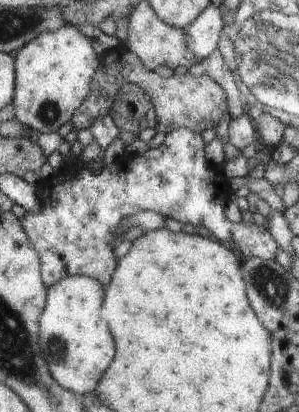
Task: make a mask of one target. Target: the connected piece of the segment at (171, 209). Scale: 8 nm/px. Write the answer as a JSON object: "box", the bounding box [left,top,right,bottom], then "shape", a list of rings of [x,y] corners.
{"box":[20,127,277,286],"shape":[[[184,127],[175,128],[165,133],[159,146],[149,148],[143,154],[123,152],[112,158],[101,170],[90,172],[84,166],[70,163],[63,165],[43,181],[37,179],[37,184],[33,187],[40,205],[39,212],[26,211],[20,220],[23,231],[29,236],[41,260],[42,282],[52,286],[68,275],[86,275],[103,286],[110,282],[115,266],[119,265],[119,258],[115,258],[115,226],[119,226],[123,218],[139,209],[157,212],[163,219],[169,218],[201,228],[204,234],[235,246],[236,252],[241,252],[245,259],[255,257],[275,262],[277,244],[267,228],[257,227],[253,223],[231,223],[223,215],[223,208],[231,194],[228,180],[220,168],[205,160],[203,148],[201,133]]]}

